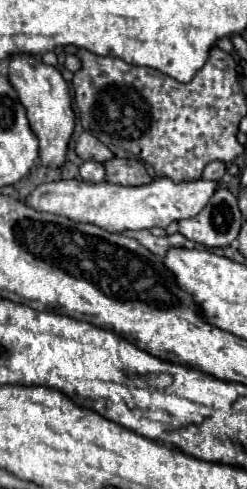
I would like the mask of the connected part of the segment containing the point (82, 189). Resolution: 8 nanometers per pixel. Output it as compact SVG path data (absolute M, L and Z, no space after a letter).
M158 177L148 185L124 187L108 181L88 183L88 181L54 181L36 187L26 205L36 211L46 211L54 215L68 217L80 223L94 223L110 233L122 233L128 229L150 229L150 227L168 227L172 221L180 221L186 217L196 217L202 207L216 193L218 181L196 179L196 181L180 181L174 183L170 177Z

